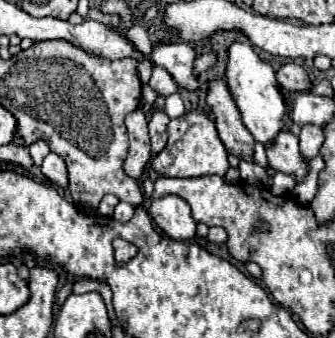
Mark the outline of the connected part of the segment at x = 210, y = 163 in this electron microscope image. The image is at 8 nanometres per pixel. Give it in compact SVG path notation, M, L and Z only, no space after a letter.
M188 111L178 119L172 119L168 123L168 145L164 147L164 151L160 151L154 159L152 159L152 169L162 175L162 177L204 177L204 175L220 175L224 177L224 173L228 171L228 151L222 145L218 131L214 127L214 123L210 121L210 117L204 111Z

